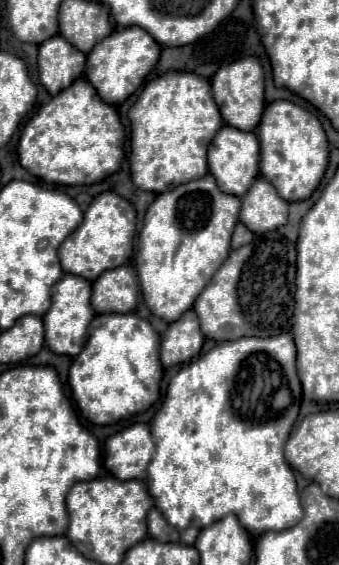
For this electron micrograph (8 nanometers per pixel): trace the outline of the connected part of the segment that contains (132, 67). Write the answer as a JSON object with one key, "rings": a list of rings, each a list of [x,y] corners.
{"rings":[[[127,27],[127,29],[117,29],[105,41],[99,41],[93,51],[87,55],[87,67],[85,67],[85,77],[89,83],[97,89],[97,95],[109,103],[109,105],[119,105],[123,103],[129,95],[137,91],[137,87],[143,83],[151,67],[159,59],[159,43],[145,33],[141,27]]]}

